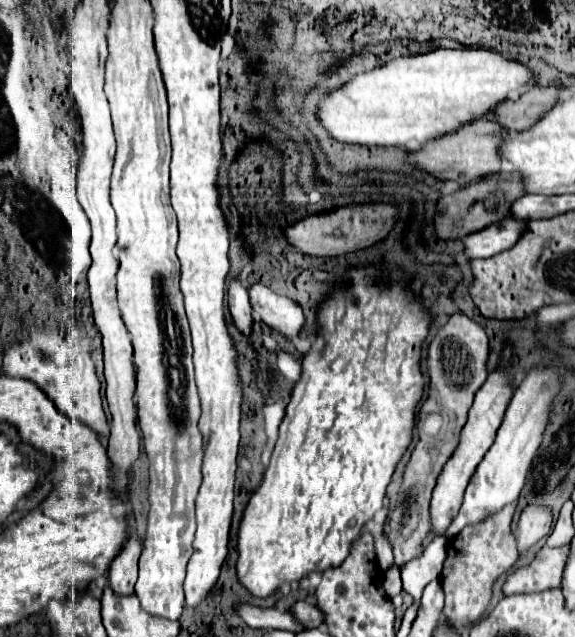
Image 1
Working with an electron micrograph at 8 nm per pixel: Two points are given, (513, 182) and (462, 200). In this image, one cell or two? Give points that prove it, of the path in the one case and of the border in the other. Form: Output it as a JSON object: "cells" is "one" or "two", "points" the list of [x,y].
{"cells":"one","points":[[488,187]]}

